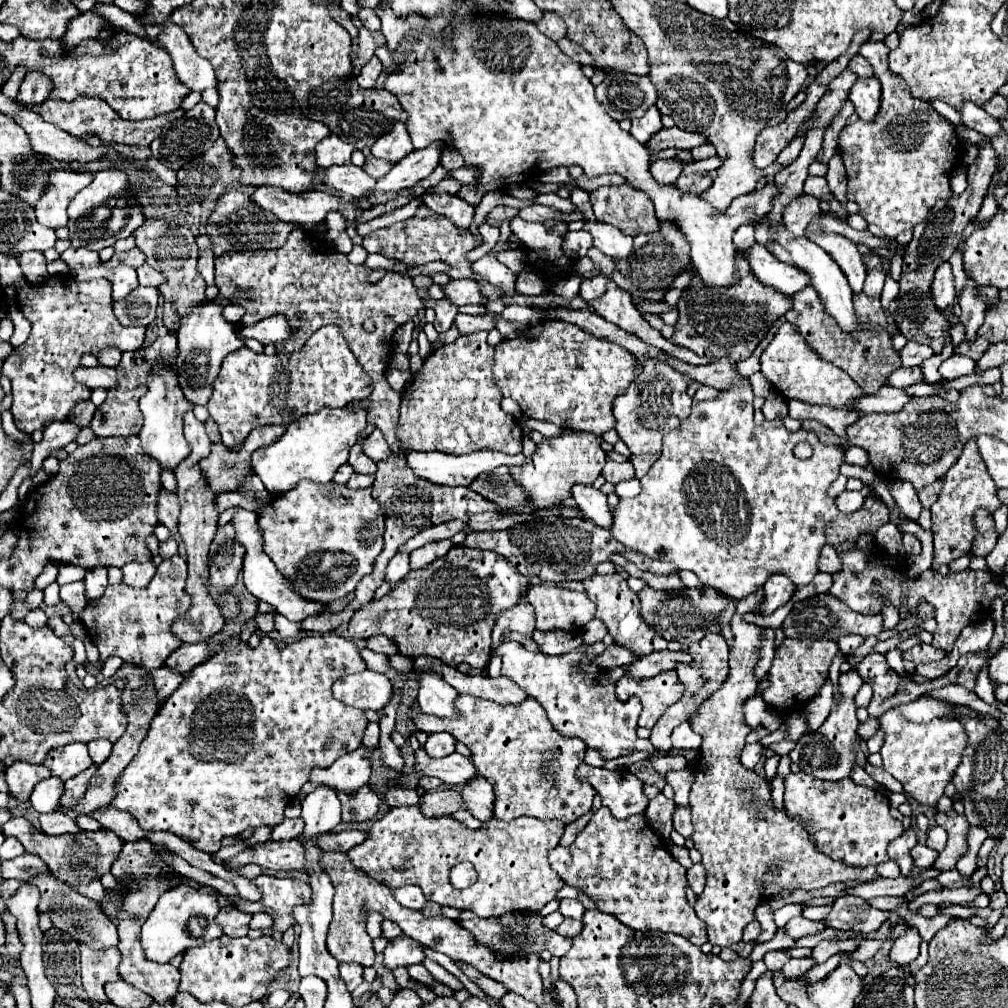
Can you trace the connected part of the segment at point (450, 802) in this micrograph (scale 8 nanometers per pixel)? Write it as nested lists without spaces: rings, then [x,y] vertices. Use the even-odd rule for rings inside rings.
[[[441,790],[441,792],[427,792],[423,802],[419,804],[425,816],[439,816],[439,814],[453,814],[463,810],[463,800],[459,800],[457,790]]]

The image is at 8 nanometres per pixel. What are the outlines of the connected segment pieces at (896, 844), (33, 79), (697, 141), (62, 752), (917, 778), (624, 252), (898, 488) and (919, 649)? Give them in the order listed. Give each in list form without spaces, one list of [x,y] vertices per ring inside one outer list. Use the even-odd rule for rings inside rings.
[[[909,828],[905,834],[901,834],[897,840],[893,840],[889,844],[889,850],[887,850],[889,852],[889,858],[899,864],[903,876],[911,876],[911,872],[913,872],[913,860],[911,860],[909,850],[915,844],[917,844],[917,836],[915,836],[915,830],[913,828]]]
[[[27,72],[21,88],[19,88],[19,100],[27,100],[27,104],[39,104],[47,100],[51,94],[51,78],[43,72]]]
[[[673,126],[673,128],[661,128],[661,132],[647,142],[647,146],[653,152],[665,150],[665,148],[693,150],[695,146],[701,146],[701,144],[707,144],[707,142],[709,140],[703,132],[689,132],[689,130],[681,130],[681,128]]]
[[[75,742],[75,744],[67,744],[63,748],[55,748],[53,752],[49,752],[43,764],[51,770],[53,776],[65,782],[65,780],[75,778],[79,772],[87,770],[93,762],[87,752],[87,744]]]
[[[887,710],[881,716],[881,728],[885,730],[885,744],[881,748],[883,768],[903,784],[903,790],[911,794],[919,804],[935,808],[945,794],[945,786],[951,782],[963,748],[967,746],[967,732],[959,720],[935,718],[925,724],[915,724],[899,716],[897,710]]]
[[[587,222],[585,230],[593,236],[593,246],[599,248],[611,260],[625,260],[631,254],[633,238],[619,232],[619,228],[603,222]]]
[[[897,480],[897,482],[891,482],[889,484],[889,490],[891,490],[891,496],[893,496],[897,508],[907,518],[911,518],[911,520],[917,522],[919,520],[919,514],[921,514],[921,502],[919,502],[915,490],[911,488],[911,484]]]
[[[919,644],[907,652],[903,652],[903,658],[913,660],[915,664],[925,664],[931,660],[941,660],[945,656],[945,652],[941,648],[935,648],[931,644]]]

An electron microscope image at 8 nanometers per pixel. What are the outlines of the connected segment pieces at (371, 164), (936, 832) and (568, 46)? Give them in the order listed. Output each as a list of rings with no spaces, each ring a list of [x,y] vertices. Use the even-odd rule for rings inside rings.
[[[369,158],[369,160],[365,160],[365,172],[369,174],[369,176],[373,176],[373,178],[381,178],[381,176],[385,176],[389,170],[391,170],[391,166],[393,166],[393,162],[387,162],[387,160],[379,160],[379,158]]]
[[[941,826],[931,828],[929,834],[927,834],[927,846],[941,852],[945,848],[945,844],[947,844],[947,832]]]
[[[569,38],[559,40],[559,48],[561,48],[571,60],[575,60],[577,64],[581,64],[581,66],[593,66],[593,68],[595,68],[595,60],[591,60],[591,54],[585,52],[579,44],[571,42]]]

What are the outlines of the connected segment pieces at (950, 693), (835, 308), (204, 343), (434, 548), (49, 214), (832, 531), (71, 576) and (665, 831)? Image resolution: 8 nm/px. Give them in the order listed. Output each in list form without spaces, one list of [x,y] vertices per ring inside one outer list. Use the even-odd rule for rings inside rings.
[[[949,684],[949,686],[945,686],[945,688],[929,690],[929,692],[927,692],[927,696],[935,698],[935,700],[945,700],[945,702],[949,702],[949,704],[969,706],[969,708],[973,708],[973,710],[981,712],[981,714],[995,716],[997,720],[1003,720],[1003,716],[1005,716],[999,708],[985,704],[985,702],[983,702],[975,692],[967,690],[967,688],[965,688],[965,686],[961,686],[961,684]]]
[[[759,220],[755,224],[755,240],[759,244],[763,244],[771,254],[775,254],[781,262],[791,264],[803,272],[807,272],[807,276],[811,276],[811,286],[815,288],[815,292],[819,294],[819,300],[825,308],[827,314],[831,314],[835,318],[835,322],[839,324],[839,328],[847,334],[855,332],[857,328],[857,316],[853,310],[853,292],[847,284],[847,278],[843,276],[841,268],[835,264],[835,260],[831,260],[831,256],[827,256],[827,252],[823,252],[823,248],[819,248],[815,242],[811,242],[807,236],[791,236],[783,226],[779,228],[779,232],[775,236],[769,234],[769,228],[763,220]]]
[[[205,304],[193,308],[193,312],[181,320],[181,326],[177,330],[177,340],[179,340],[179,356],[177,356],[179,388],[183,390],[189,402],[205,406],[211,398],[213,382],[219,374],[221,362],[225,360],[227,354],[243,348],[245,344],[235,336],[233,326],[221,316],[219,304]]]
[[[441,540],[441,542],[425,544],[425,546],[421,546],[419,550],[413,550],[413,552],[411,552],[411,560],[409,560],[411,570],[419,570],[419,568],[429,566],[433,560],[445,556],[451,546],[453,546],[451,540]]]
[[[51,170],[51,186],[41,196],[35,206],[37,222],[51,230],[67,226],[67,206],[73,196],[91,184],[93,174],[87,172],[69,172],[69,170]]]
[[[867,496],[865,504],[861,510],[853,512],[853,514],[843,514],[839,516],[837,522],[831,524],[831,528],[827,528],[827,536],[829,536],[829,544],[833,544],[837,550],[841,544],[841,540],[845,536],[853,536],[859,538],[861,534],[869,532],[875,534],[877,528],[881,524],[885,524],[889,520],[889,512],[887,506],[883,502],[879,502],[875,496]]]
[[[61,564],[59,566],[59,574],[57,574],[57,584],[69,584],[69,582],[77,582],[85,578],[85,568],[81,566],[71,566],[71,564]]]
[[[659,794],[655,800],[651,800],[645,810],[651,830],[655,834],[659,834],[663,840],[669,840],[669,834],[673,830],[673,812],[675,812],[675,802],[667,800],[663,794]]]

